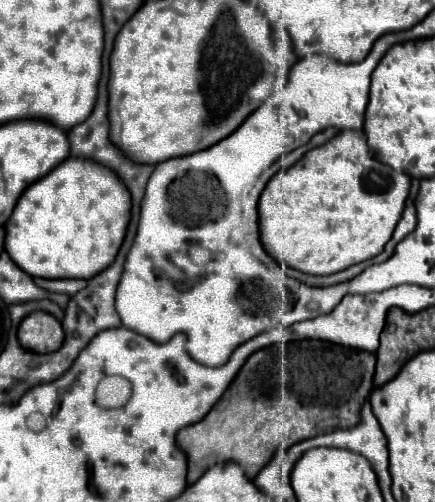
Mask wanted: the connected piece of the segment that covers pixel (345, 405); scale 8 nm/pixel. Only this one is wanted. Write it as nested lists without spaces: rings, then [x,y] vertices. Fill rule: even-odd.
[[[320,340],[284,342],[254,352],[240,368],[248,370],[248,376],[238,376],[236,396],[228,398],[226,408],[216,412],[214,406],[202,422],[178,432],[178,448],[188,460],[188,484],[194,484],[218,458],[234,460],[254,480],[284,442],[290,447],[336,428],[356,426],[358,410],[372,390],[374,364],[372,354]]]

